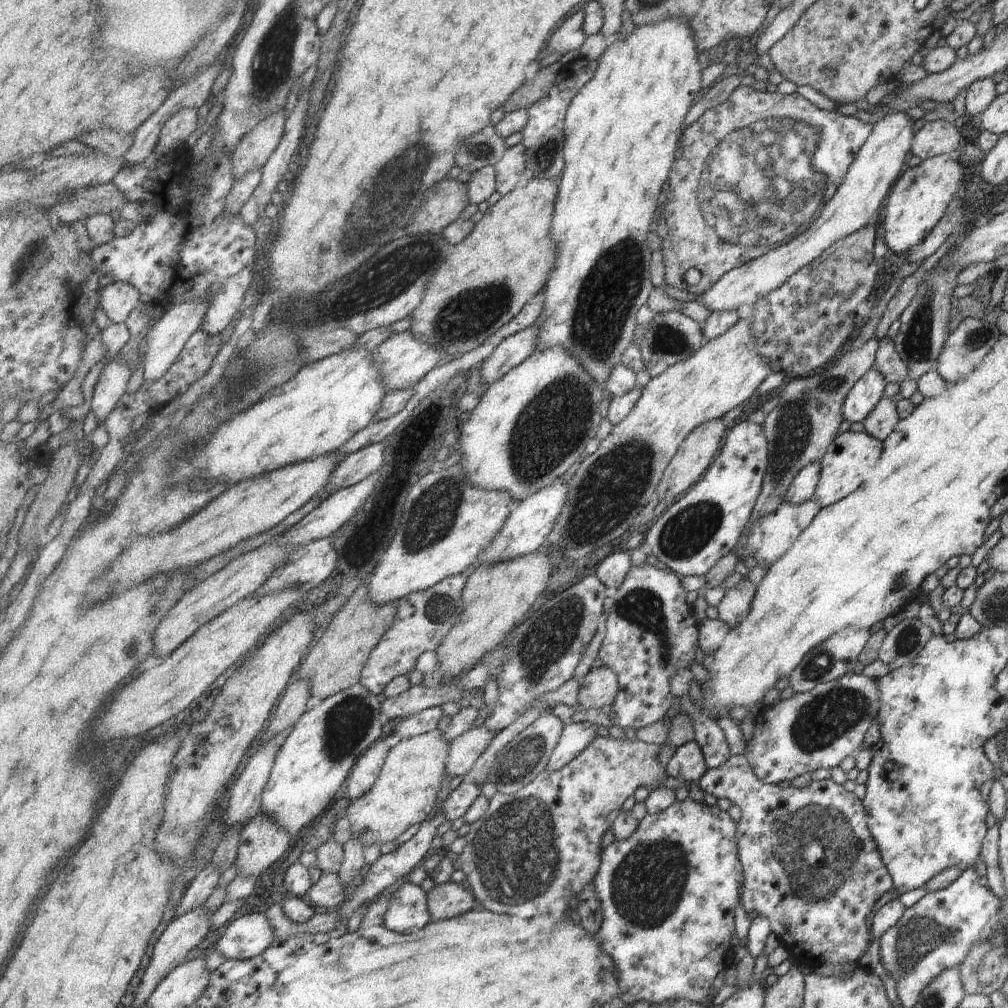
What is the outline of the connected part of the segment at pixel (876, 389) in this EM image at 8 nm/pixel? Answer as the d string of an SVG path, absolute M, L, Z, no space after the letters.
M874 367L869 368L845 395L841 404L842 420L850 424L862 422L883 397L885 384L881 374Z

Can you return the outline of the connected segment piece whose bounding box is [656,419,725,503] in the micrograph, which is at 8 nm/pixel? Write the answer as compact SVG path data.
M717 419L703 422L686 438L682 448L678 450L676 457L667 467L666 473L658 486L656 493L657 502L661 500L665 500L668 503L676 501L683 494L689 492L692 486L695 486L697 480L701 478L701 474L706 472L707 466L710 466L709 462L714 460L713 456L716 455L717 450L720 449L719 444L723 440L723 434L725 434L725 426L723 426L721 419Z

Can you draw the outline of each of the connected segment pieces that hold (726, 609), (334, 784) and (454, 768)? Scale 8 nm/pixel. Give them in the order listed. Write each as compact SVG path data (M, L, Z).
M743 579L731 588L725 589L723 597L716 605L718 619L729 628L739 626L747 616L749 606L755 594L755 585Z
M363 683L354 684L339 694L326 698L319 706L307 711L301 720L286 735L269 782L263 792L261 814L275 818L293 837L297 832L305 832L315 823L322 812L329 812L344 792L345 782L357 764L358 759L383 736L381 722L381 702L376 694L371 694Z
M478 725L453 740L450 757L447 758L447 774L464 777L491 746L497 734L497 730Z

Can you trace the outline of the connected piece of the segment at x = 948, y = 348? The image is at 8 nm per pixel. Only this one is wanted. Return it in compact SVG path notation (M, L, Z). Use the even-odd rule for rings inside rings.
M965 317L947 334L935 371L945 383L961 382L993 348L999 329L991 322Z

